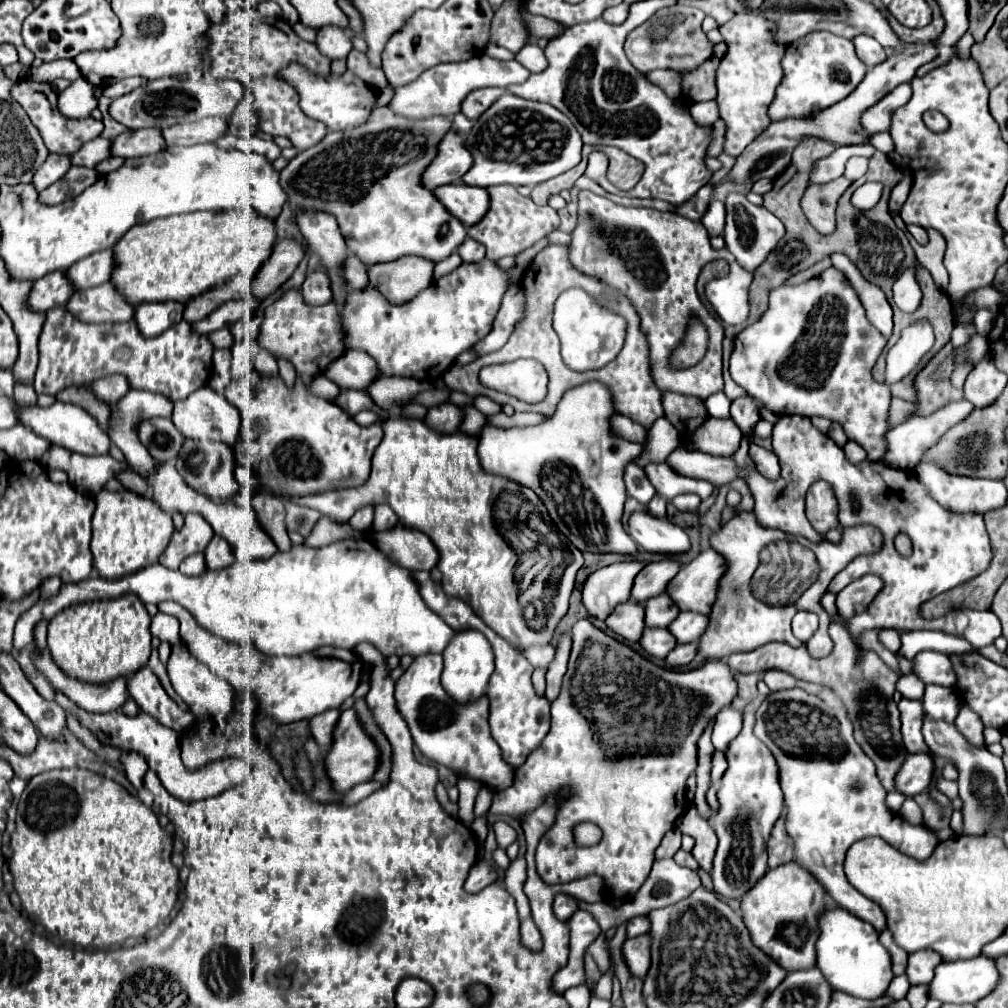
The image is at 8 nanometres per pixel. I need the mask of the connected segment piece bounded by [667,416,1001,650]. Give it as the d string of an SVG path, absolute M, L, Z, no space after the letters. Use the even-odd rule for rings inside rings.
M781 416L781 420L775 424L773 428L773 452L779 458L779 466L781 466L781 476L777 480L767 480L765 476L761 476L757 472L757 468L751 466L743 466L739 468L731 458L721 458L721 456L709 456L697 450L687 450L683 446L679 446L675 452L669 454L667 462L669 466L685 476L691 478L701 478L711 482L713 486L723 486L733 482L735 478L743 478L755 498L755 514L757 520L763 526L775 528L775 530L783 530L789 534L801 534L809 540L819 540L819 534L813 530L813 526L809 524L807 516L805 516L805 508L803 508L803 500L805 500L805 492L809 490L811 482L815 480L825 480L835 488L837 500L839 500L839 526L841 528L851 528L851 526L861 526L861 524L873 524L877 526L883 536L885 536L885 546L881 552L871 556L861 556L855 558L853 564L849 564L845 570L841 570L833 582L829 584L829 592L841 592L847 584L851 584L853 580L865 576L865 574L875 574L885 582L885 590L881 590L881 596L877 596L873 600L873 606L869 606L869 610L865 610L865 614L859 614L855 618L843 620L851 640L855 644L859 644L859 638L863 632L867 630L887 630L887 628L895 628L895 630L941 630L941 632L949 632L953 636L965 638L971 646L975 646L977 650L983 646L993 644L999 636L1001 636L1001 622L993 612L975 612L975 610L955 610L947 616L941 618L933 618L927 620L921 616L921 604L935 598L941 592L951 590L953 586L959 586L961 582L967 582L969 578L981 574L987 566L989 566L989 556L991 556L991 548L989 548L989 536L983 524L983 516L981 514L955 514L945 510L941 504L937 504L931 496L929 490L919 482L917 474L913 470L897 470L885 462L859 462L859 464L851 464L843 450L823 432L819 432L809 418L805 416ZM903 532L911 538L913 544L913 552L909 556L901 556L895 550L895 536Z

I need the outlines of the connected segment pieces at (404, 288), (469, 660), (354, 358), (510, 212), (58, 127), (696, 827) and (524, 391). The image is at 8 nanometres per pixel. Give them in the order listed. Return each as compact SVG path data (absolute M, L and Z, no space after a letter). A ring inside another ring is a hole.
M403 256L393 262L375 264L369 268L369 286L377 286L391 302L397 302L397 304L409 302L411 298L415 298L415 294L419 294L421 290L429 288L435 282L433 266L435 262L421 256Z
M477 630L455 632L453 640L443 652L443 660L445 660L445 668L441 674L441 684L451 698L455 698L457 702L469 702L485 694L489 674L493 674L495 664L493 664L493 650L489 646L489 640L481 632Z
M347 350L341 358L331 362L323 374L341 388L363 390L375 380L377 368L369 354L363 354L363 350Z
M493 186L489 188L489 196L491 208L485 218L479 224L467 228L471 238L485 244L489 260L517 256L559 228L559 214L551 206L537 206L531 198L521 196L513 186Z
M21 80L15 84L13 88L13 98L25 108L25 112L29 114L31 122L41 130L45 144L49 148L49 152L57 152L57 154L75 154L85 142L97 138L103 132L103 122L101 120L93 120L93 118L83 118L83 120L73 120L67 118L59 112L57 108L57 94L53 92L53 88L49 84L39 84L39 82L31 82L31 80Z
M691 806L679 820L677 820L677 828L691 836L695 840L695 846L691 850L693 858L699 862L699 866L709 872L713 866L713 856L715 856L715 848L717 848L717 834L711 828L711 824L701 818L695 810L695 806Z
M515 360L481 370L481 384L523 402L541 402L547 394L547 372L535 360Z

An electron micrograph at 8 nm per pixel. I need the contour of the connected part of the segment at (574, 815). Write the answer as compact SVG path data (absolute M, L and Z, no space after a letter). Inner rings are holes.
M589 618L579 620L573 626L573 650L561 694L551 702L551 730L541 746L535 748L517 770L513 786L493 794L489 814L521 818L535 810L547 794L555 794L561 786L569 786L573 798L561 802L557 822L537 846L537 872L541 880L545 880L545 884L565 884L597 874L605 880L607 892L621 900L633 898L653 866L655 848L687 808L685 782L697 768L697 740L701 730L705 730L723 706L731 704L735 694L737 682L729 666L721 660L707 662L697 670L669 670L607 636ZM579 822L597 824L603 830L603 840L591 848L577 846L573 826Z

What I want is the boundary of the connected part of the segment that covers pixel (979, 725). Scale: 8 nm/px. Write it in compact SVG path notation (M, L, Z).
M967 704L961 706L959 716L955 718L955 726L961 730L961 734L965 734L969 738L969 742L973 742L975 746L983 744L983 722L979 718L977 712L973 712Z

